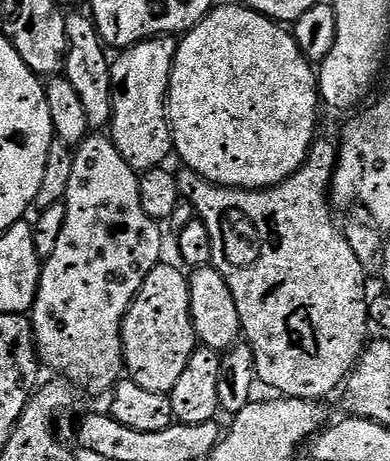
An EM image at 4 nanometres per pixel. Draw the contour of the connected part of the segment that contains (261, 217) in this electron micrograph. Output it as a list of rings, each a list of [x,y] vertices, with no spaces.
[[[317,140],[314,141],[302,166],[291,177],[283,180],[277,186],[272,186],[270,190],[236,190],[230,186],[216,186],[213,182],[206,182],[192,170],[181,168],[176,171],[179,188],[192,200],[196,217],[207,228],[207,234],[211,242],[211,252],[213,253],[211,264],[221,273],[223,280],[227,280],[227,288],[231,288],[235,308],[239,308],[241,333],[255,356],[257,377],[262,383],[266,382],[273,389],[273,392],[286,398],[325,400],[321,398],[327,397],[340,382],[342,385],[353,373],[354,366],[361,359],[361,351],[365,349],[367,339],[370,337],[369,299],[371,294],[370,291],[365,291],[365,270],[367,270],[367,266],[366,263],[359,260],[359,256],[355,256],[355,252],[351,252],[351,244],[345,239],[342,227],[333,223],[333,214],[329,211],[329,206],[331,207],[329,193],[333,181],[333,169],[336,166],[337,146],[334,143]]]

